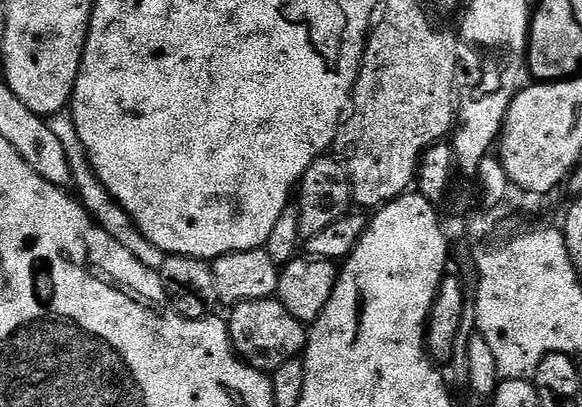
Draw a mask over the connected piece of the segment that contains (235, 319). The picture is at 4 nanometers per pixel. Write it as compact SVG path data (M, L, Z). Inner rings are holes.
M273 297L262 301L246 301L231 308L227 316L228 335L232 339L232 349L255 371L271 373L278 365L286 365L286 361L303 356L308 345L308 331L305 324L299 323L282 305L279 299Z

